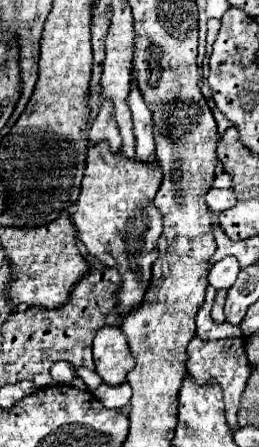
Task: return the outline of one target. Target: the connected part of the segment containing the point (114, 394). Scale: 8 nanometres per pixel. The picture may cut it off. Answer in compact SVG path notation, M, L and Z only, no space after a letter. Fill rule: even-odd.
M102 383L102 385L94 391L94 395L102 401L102 405L104 405L104 407L114 407L114 409L120 409L120 407L128 405L132 391L128 389L128 383L114 385L114 387L110 387L110 385Z

